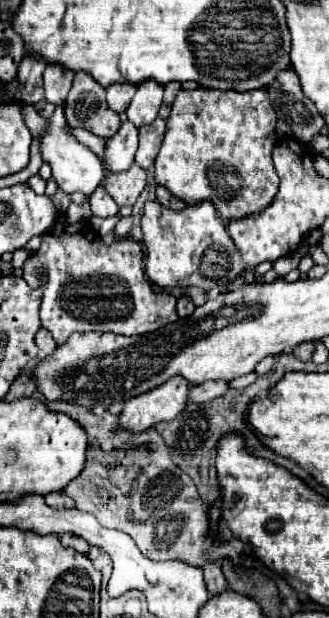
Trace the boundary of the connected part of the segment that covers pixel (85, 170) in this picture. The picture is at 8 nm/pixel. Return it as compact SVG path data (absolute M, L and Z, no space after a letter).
M57 106L55 112L51 114L51 118L47 120L47 128L39 136L39 150L41 150L43 162L47 162L51 166L53 178L59 184L59 188L69 194L75 190L81 190L85 196L91 196L93 190L101 184L101 180L105 176L105 168L101 166L99 156L93 154L85 144L77 142L73 138L73 134L69 132L61 106Z

